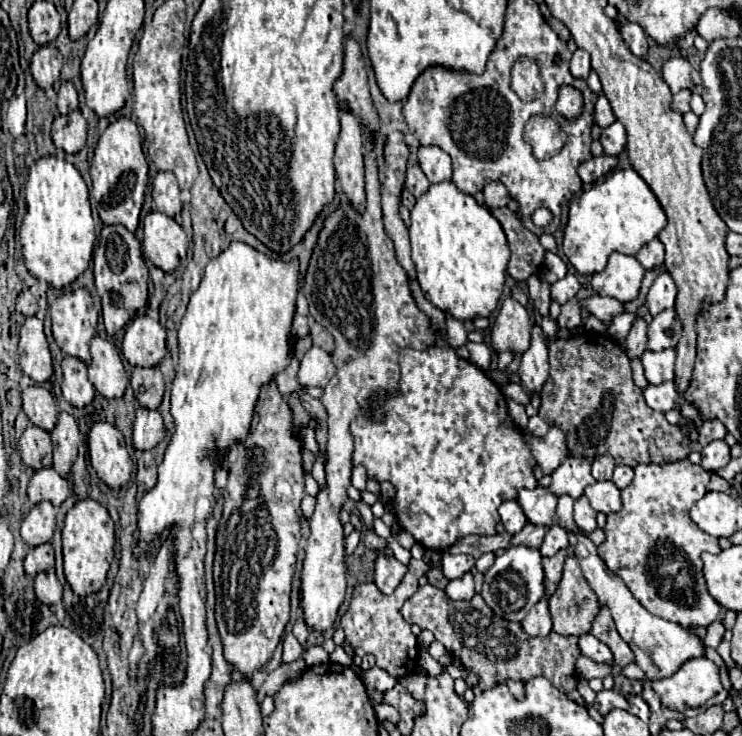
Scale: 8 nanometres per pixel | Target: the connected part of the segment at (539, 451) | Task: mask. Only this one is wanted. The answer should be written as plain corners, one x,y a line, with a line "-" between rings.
553,426
543,438
529,436
529,444
543,474
553,474
553,470
557,470
557,466
569,456
565,446
565,432
557,430
557,426

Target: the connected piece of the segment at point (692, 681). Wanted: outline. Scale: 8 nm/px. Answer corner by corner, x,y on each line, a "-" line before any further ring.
709,658
687,660
673,676
651,682
651,688
661,696
669,708
683,712
685,708
699,708
711,696
723,690
719,668

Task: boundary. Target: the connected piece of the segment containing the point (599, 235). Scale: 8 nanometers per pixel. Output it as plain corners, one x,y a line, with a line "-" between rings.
617,170
601,184
585,188
569,204
569,220
563,230
563,252
579,274
597,274
605,268
611,252
635,256
647,242
651,242
667,224
663,208
633,170

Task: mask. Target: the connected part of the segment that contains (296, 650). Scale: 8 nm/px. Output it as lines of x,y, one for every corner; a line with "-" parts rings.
287,634
285,642
283,642
283,662
295,662
295,660
303,656
303,648
297,642
297,638
293,634

